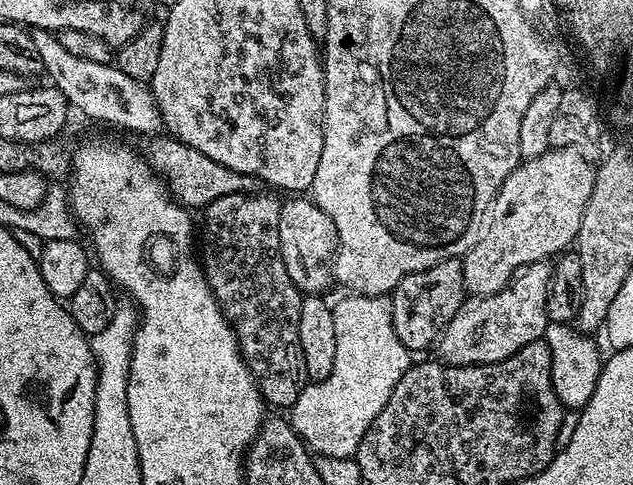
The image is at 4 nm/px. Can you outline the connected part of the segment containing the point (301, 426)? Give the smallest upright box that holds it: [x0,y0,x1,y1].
[289,295,413,460]

